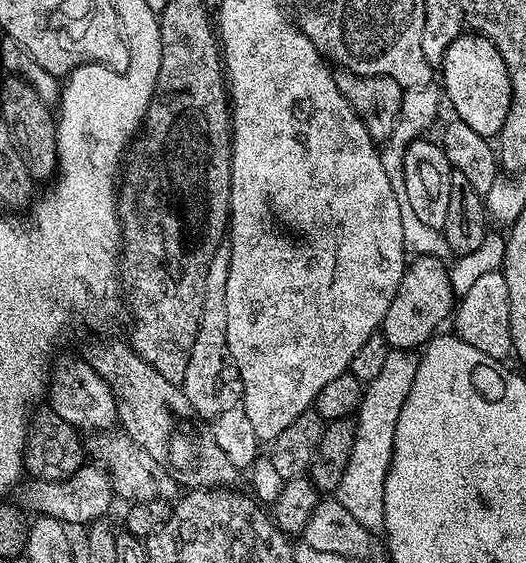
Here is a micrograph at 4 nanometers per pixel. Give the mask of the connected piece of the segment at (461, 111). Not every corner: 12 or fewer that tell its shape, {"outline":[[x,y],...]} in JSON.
{"outline":[[478,34],[448,44],[440,86],[453,117],[493,139],[510,85]]}

